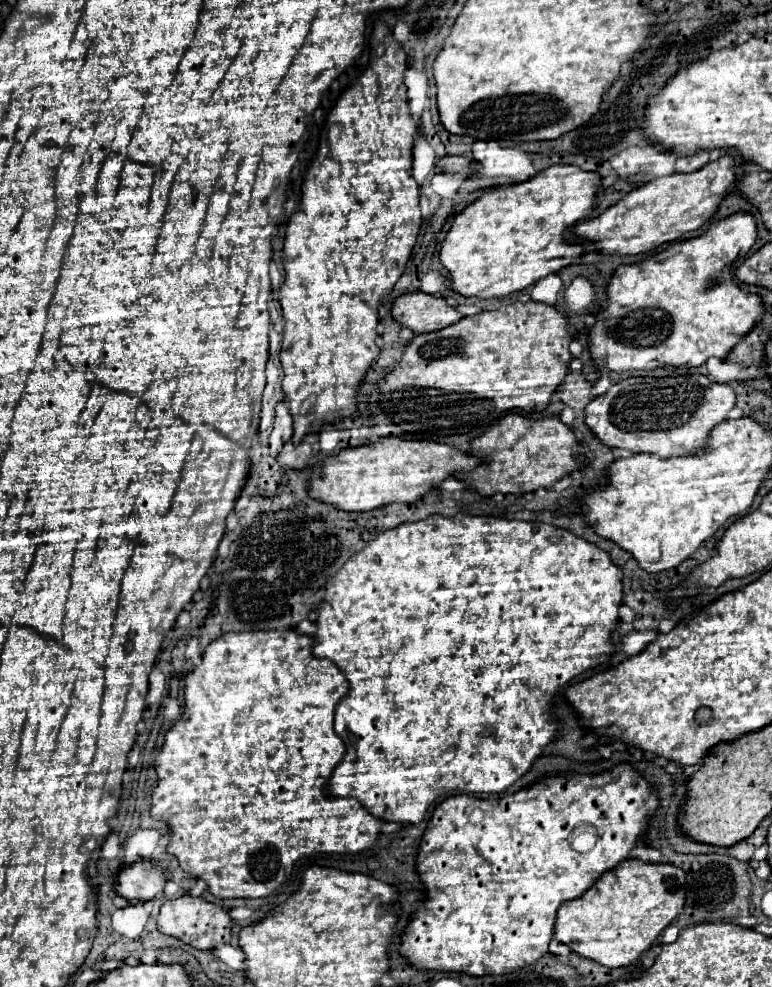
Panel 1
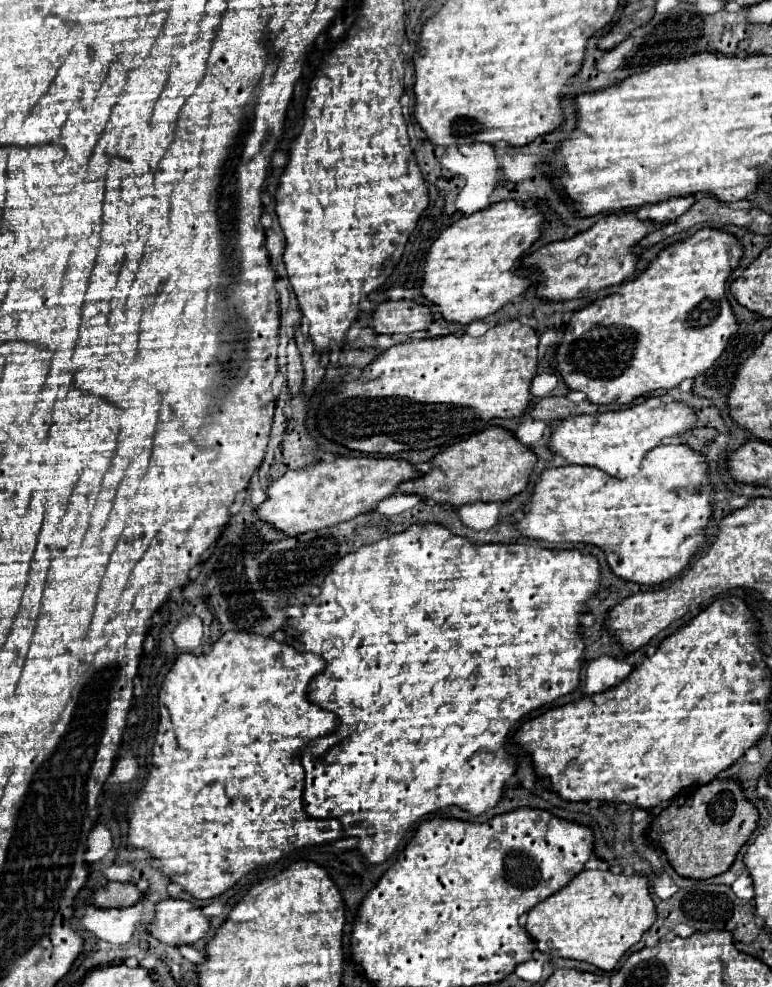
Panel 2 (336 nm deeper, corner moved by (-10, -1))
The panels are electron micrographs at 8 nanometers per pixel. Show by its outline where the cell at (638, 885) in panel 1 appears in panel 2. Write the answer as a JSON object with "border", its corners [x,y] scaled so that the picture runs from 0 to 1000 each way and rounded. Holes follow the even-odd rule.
{"border":[[[753,882],[727,903],[683,925],[680,941],[703,966],[760,974],[781,984],[791,984],[804,968],[841,943],[848,931],[851,921],[843,911],[838,889],[799,887],[791,882]]]}

